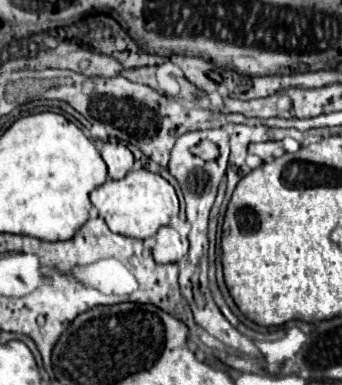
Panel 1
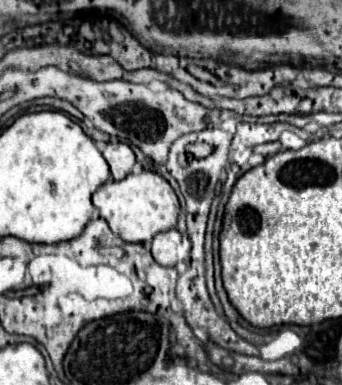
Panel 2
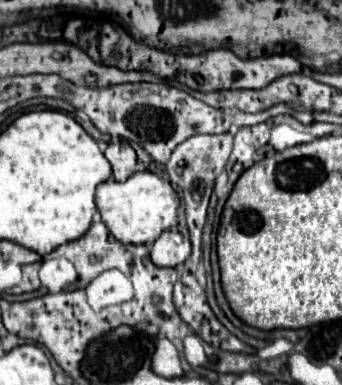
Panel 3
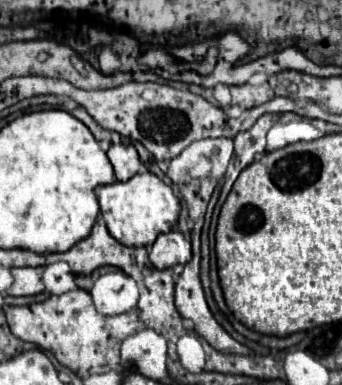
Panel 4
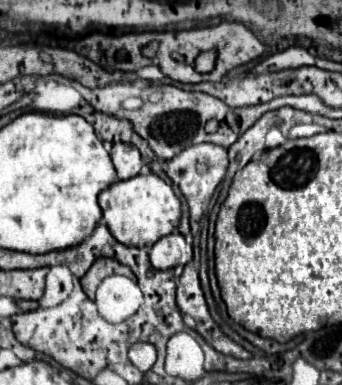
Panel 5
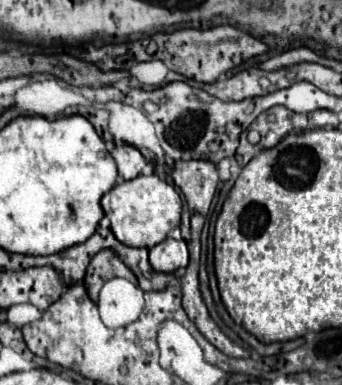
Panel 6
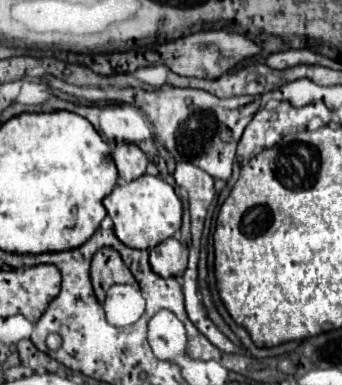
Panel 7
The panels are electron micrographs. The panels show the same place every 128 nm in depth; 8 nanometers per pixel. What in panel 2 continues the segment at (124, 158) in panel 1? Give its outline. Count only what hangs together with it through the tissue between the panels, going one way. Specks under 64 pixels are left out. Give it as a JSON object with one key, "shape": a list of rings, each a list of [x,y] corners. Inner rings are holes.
{"shape":[[[108,142],[106,150],[102,154],[112,170],[114,180],[124,180],[136,164],[136,156],[134,156],[132,148],[124,142]]]}

